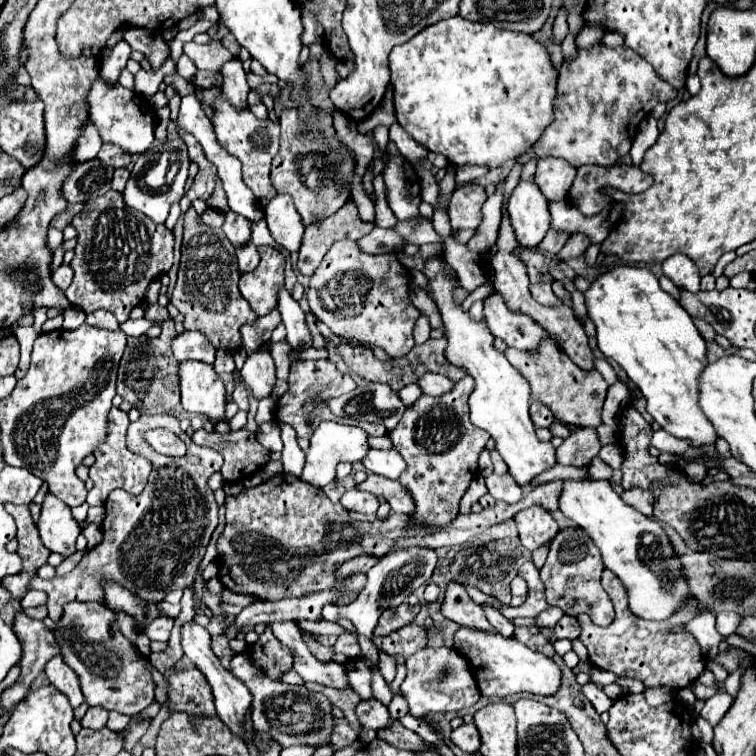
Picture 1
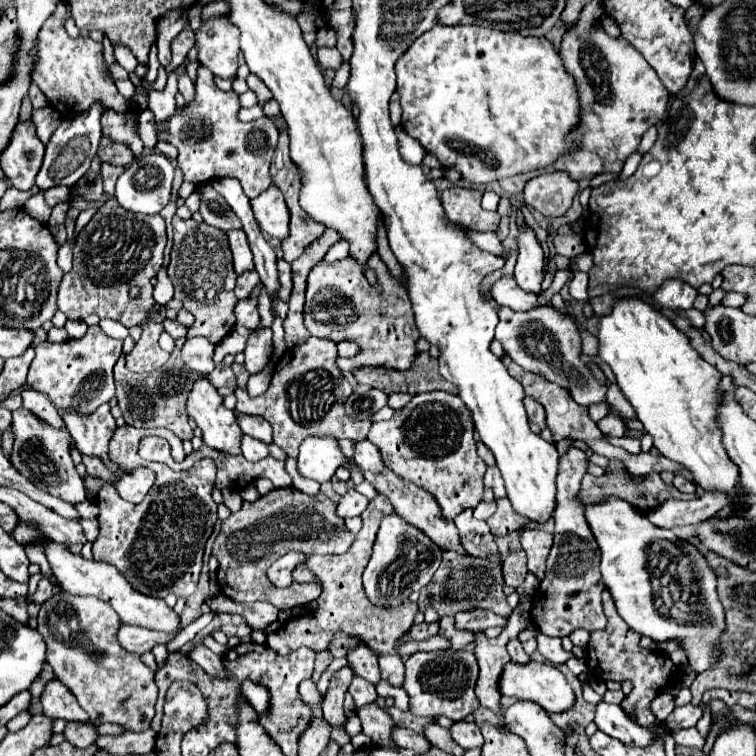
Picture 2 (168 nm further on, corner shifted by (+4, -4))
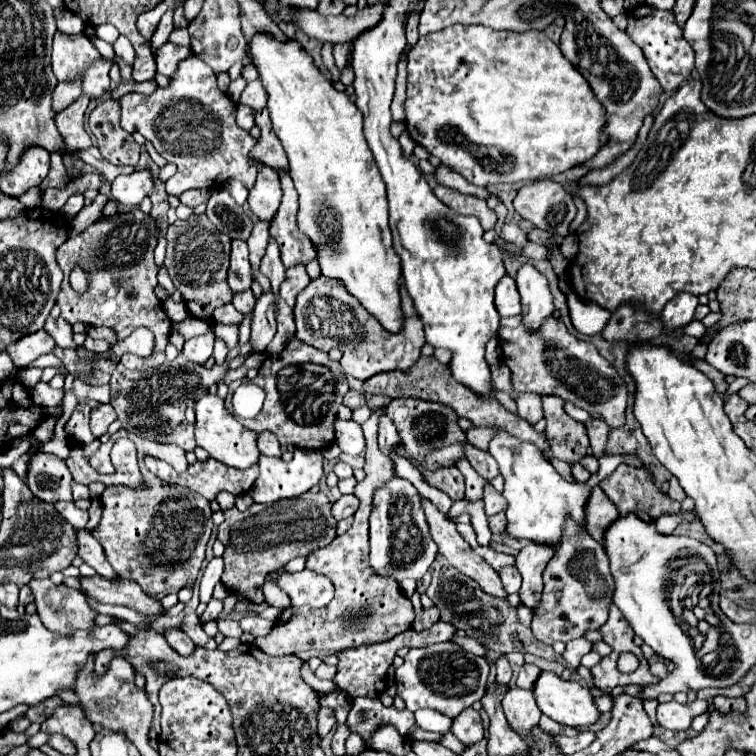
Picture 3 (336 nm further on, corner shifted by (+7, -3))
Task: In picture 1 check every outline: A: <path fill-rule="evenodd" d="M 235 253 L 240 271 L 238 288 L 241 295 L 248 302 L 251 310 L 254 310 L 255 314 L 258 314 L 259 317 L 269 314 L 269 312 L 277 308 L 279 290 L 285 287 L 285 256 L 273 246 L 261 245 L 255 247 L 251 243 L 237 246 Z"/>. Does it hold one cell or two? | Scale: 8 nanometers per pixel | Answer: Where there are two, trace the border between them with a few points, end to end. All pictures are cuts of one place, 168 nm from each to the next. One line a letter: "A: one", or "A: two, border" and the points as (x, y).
A: two, border (257, 247), (258, 262), (252, 269), (240, 273)

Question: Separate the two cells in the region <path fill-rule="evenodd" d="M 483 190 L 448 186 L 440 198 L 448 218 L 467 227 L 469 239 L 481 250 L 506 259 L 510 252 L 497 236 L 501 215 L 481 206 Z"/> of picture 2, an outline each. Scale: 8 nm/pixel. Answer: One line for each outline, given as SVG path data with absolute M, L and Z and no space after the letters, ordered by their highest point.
M448 186L440 198L448 218L467 227L468 231L496 232L501 215L484 210L481 206L483 190Z
M468 231L469 239L474 242L476 246L481 250L490 252L494 256L503 257L506 259L510 252L501 243L502 239L499 239L496 232L477 232Z

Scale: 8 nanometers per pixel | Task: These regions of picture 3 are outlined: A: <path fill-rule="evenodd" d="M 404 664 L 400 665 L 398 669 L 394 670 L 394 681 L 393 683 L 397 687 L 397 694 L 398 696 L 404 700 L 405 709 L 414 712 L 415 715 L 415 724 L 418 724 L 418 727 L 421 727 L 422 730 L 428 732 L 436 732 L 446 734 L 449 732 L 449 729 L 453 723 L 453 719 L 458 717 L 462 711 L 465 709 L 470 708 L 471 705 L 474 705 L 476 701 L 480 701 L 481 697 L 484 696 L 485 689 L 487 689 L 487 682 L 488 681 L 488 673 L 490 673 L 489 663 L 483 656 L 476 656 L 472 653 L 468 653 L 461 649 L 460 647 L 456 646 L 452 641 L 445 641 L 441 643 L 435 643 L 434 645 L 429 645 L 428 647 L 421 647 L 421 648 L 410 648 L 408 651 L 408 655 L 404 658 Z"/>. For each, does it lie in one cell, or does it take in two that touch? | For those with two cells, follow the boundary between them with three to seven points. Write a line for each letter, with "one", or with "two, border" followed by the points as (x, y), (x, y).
A: two, border (414, 712), (420, 708), (432, 708), (439, 710), (452, 720)

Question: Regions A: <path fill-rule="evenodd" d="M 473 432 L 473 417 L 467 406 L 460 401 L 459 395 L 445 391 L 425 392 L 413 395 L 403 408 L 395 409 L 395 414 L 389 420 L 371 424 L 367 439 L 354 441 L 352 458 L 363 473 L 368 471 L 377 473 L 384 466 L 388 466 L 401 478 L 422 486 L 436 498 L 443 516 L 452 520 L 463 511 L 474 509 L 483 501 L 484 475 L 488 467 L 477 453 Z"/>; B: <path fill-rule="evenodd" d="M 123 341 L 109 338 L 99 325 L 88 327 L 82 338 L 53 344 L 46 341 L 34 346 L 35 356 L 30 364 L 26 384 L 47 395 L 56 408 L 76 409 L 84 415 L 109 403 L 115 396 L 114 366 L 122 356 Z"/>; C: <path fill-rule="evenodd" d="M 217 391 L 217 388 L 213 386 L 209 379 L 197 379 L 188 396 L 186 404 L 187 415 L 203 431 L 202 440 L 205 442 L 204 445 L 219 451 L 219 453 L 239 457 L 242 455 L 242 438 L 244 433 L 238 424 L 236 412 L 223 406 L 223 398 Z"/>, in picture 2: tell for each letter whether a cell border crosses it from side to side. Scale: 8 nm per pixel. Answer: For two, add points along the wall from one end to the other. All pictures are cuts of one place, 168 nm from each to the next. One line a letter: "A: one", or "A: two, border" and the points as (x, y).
A: two, border (367, 439), (376, 447), (382, 461), (386, 465)
B: one
C: one

